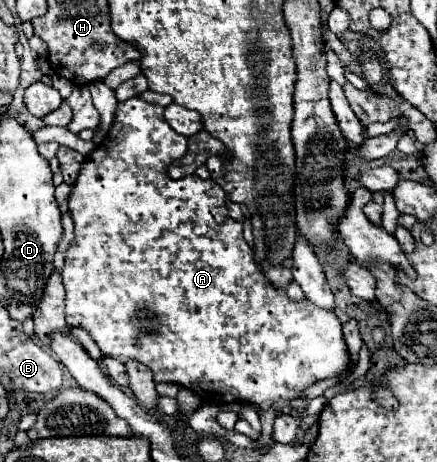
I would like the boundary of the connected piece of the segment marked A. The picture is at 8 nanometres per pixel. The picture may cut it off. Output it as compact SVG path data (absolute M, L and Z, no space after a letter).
M130 97L124 103L118 103L114 123L102 143L86 155L86 161L80 169L80 175L72 187L68 209L74 217L74 239L66 251L66 263L62 269L64 287L66 287L66 325L80 327L90 333L96 345L102 351L102 357L114 357L120 363L136 361L152 369L156 383L178 383L182 387L192 389L202 403L234 403L244 401L252 403L258 409L276 409L288 407L292 399L296 399L302 389L316 383L318 379L326 379L332 375L340 375L348 371L348 349L340 331L338 317L322 307L312 305L308 299L292 301L284 289L276 289L260 271L254 261L254 251L242 237L242 223L234 221L226 213L226 193L212 179L204 181L196 175L182 177L178 181L170 179L166 169L168 165L180 160L188 150L188 138L178 135L164 119L164 107L146 103L140 97Z

